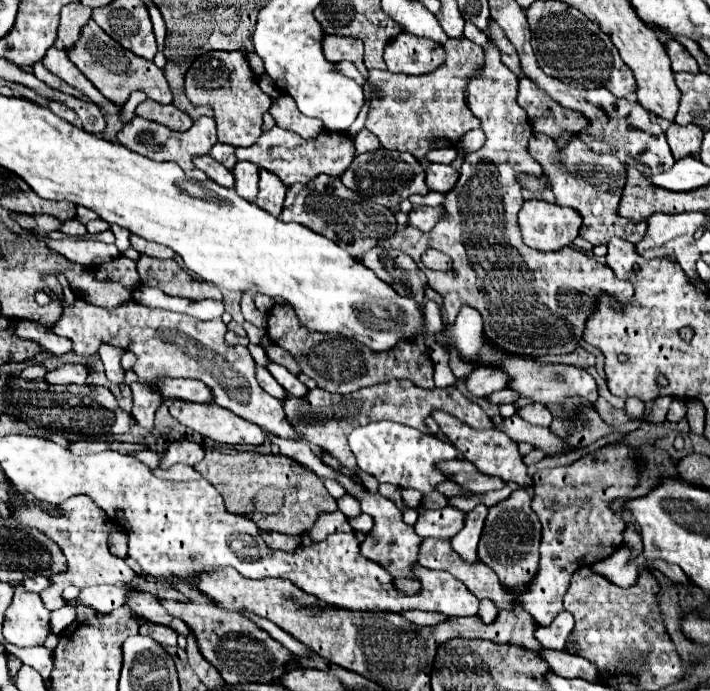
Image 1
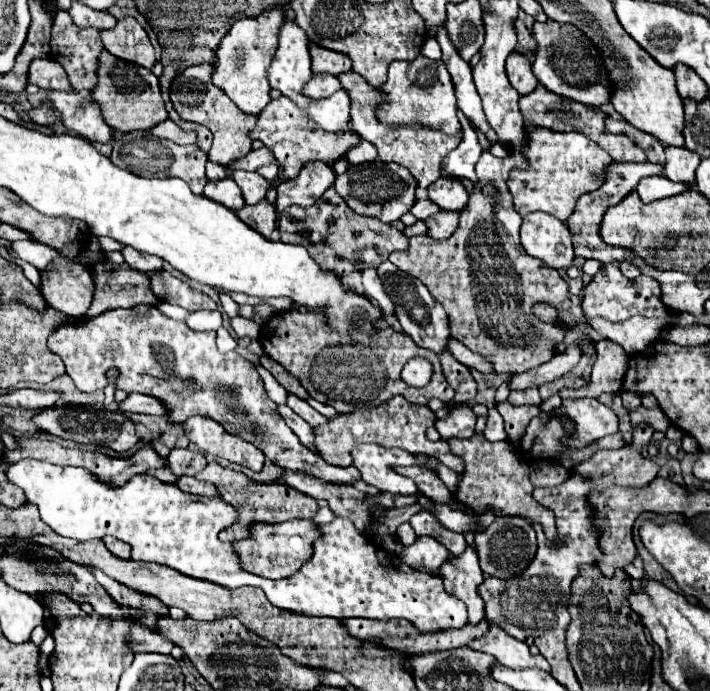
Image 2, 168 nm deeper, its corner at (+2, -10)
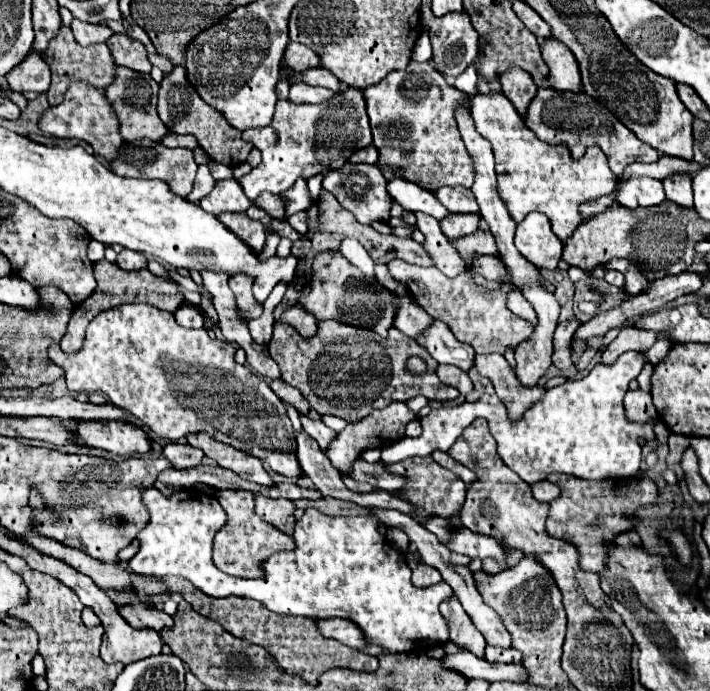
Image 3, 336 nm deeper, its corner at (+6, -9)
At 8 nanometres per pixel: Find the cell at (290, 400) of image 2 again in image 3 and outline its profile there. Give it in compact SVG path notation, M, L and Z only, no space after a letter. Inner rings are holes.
M302 416L302 426L304 426L306 434L318 442L318 446L320 446L322 452L326 452L328 446L330 446L330 442L336 438L336 432L330 430L330 428L328 428L324 422L320 422L320 420L310 420L308 416Z

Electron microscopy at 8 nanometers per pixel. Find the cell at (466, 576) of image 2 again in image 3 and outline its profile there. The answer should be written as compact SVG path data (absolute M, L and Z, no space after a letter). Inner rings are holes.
M452 596L450 600L446 600L442 606L440 606L440 612L442 616L446 618L448 622L448 628L450 628L450 636L448 636L448 642L456 644L458 648L462 650L468 650L472 652L474 656L478 658L484 658L484 646L486 646L486 640L484 636L474 630L468 614L462 610L462 604L458 602L456 596Z

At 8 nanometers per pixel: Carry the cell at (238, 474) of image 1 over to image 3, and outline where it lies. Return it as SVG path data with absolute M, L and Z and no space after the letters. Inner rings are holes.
M256 496L256 514L268 522L270 526L278 528L280 532L292 536L294 532L294 502L290 500L272 500L272 498L264 498L264 496Z

